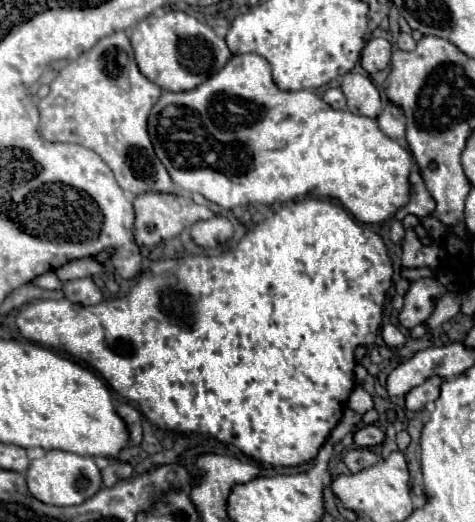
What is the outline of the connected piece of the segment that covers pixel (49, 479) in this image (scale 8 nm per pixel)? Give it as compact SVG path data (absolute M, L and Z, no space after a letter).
M60 449L46 451L44 457L34 459L26 471L26 481L30 493L46 505L80 505L86 499L90 499L96 493L96 489L102 489L100 469L96 471L96 463L92 457L82 457Z

